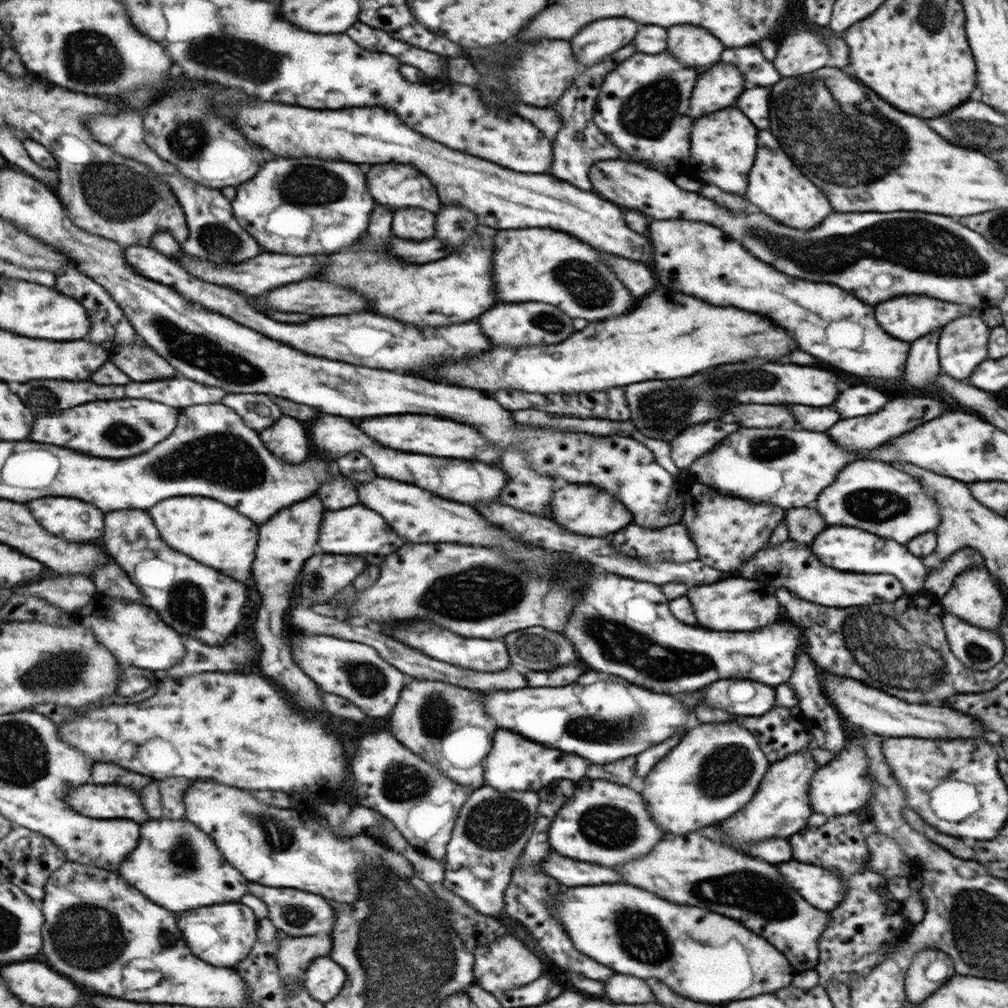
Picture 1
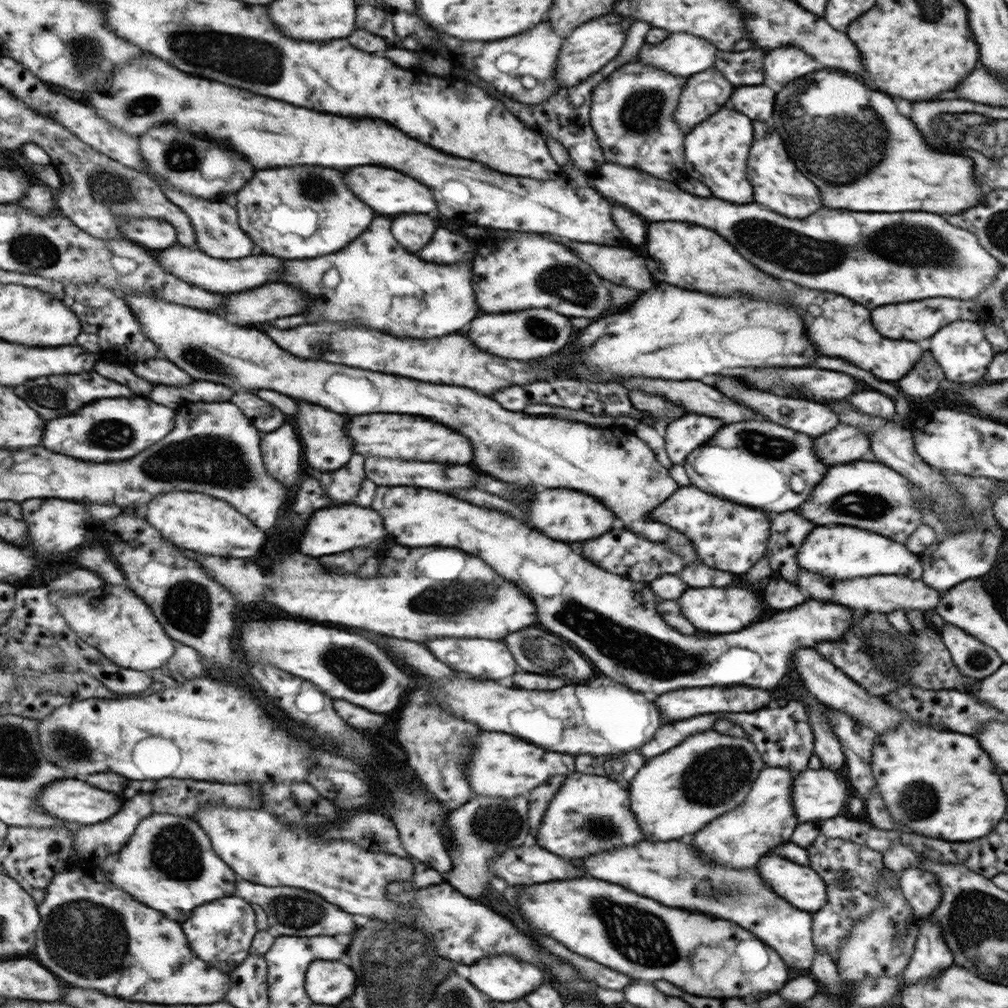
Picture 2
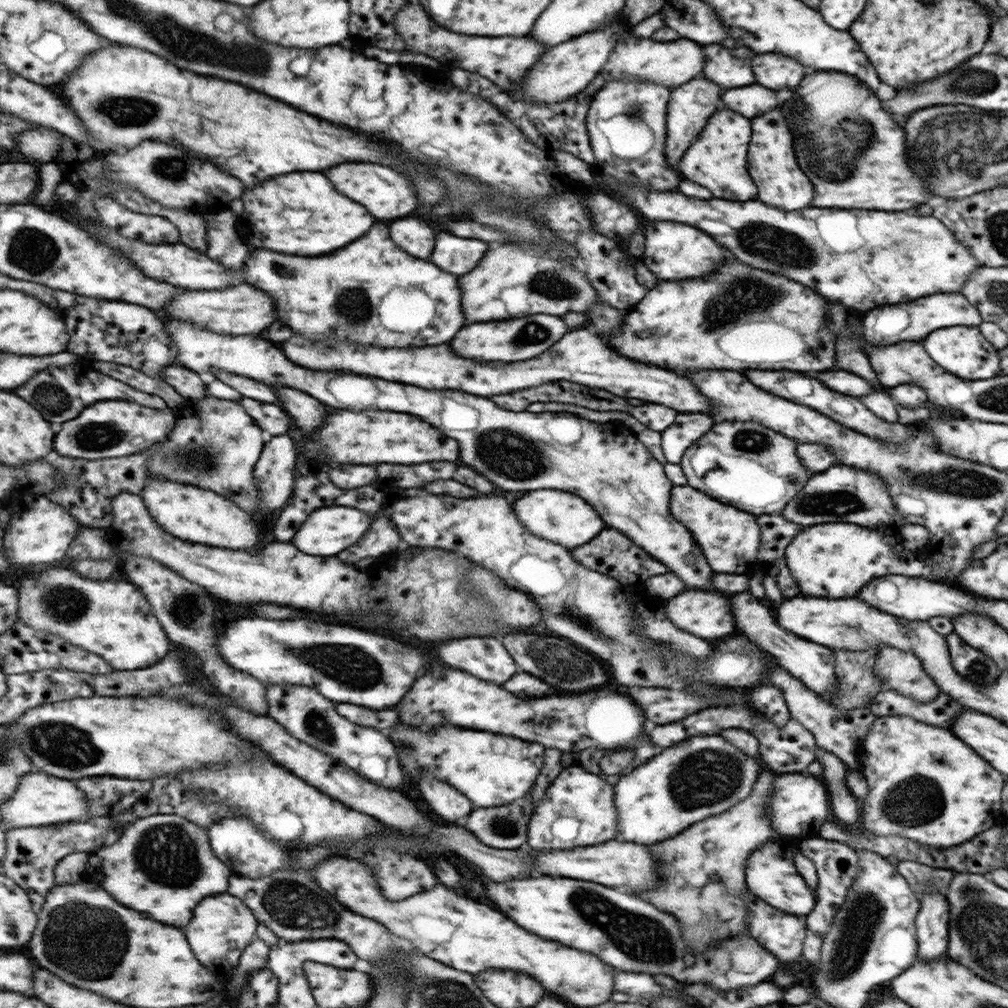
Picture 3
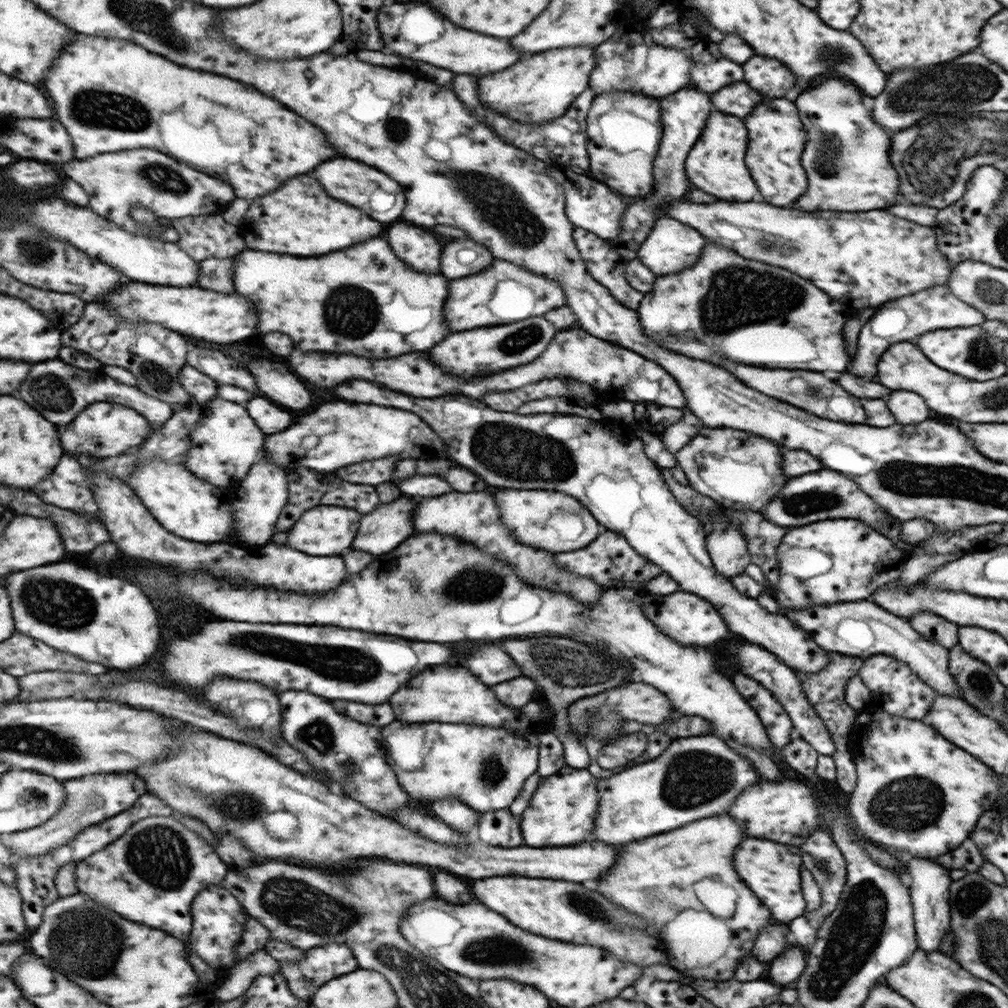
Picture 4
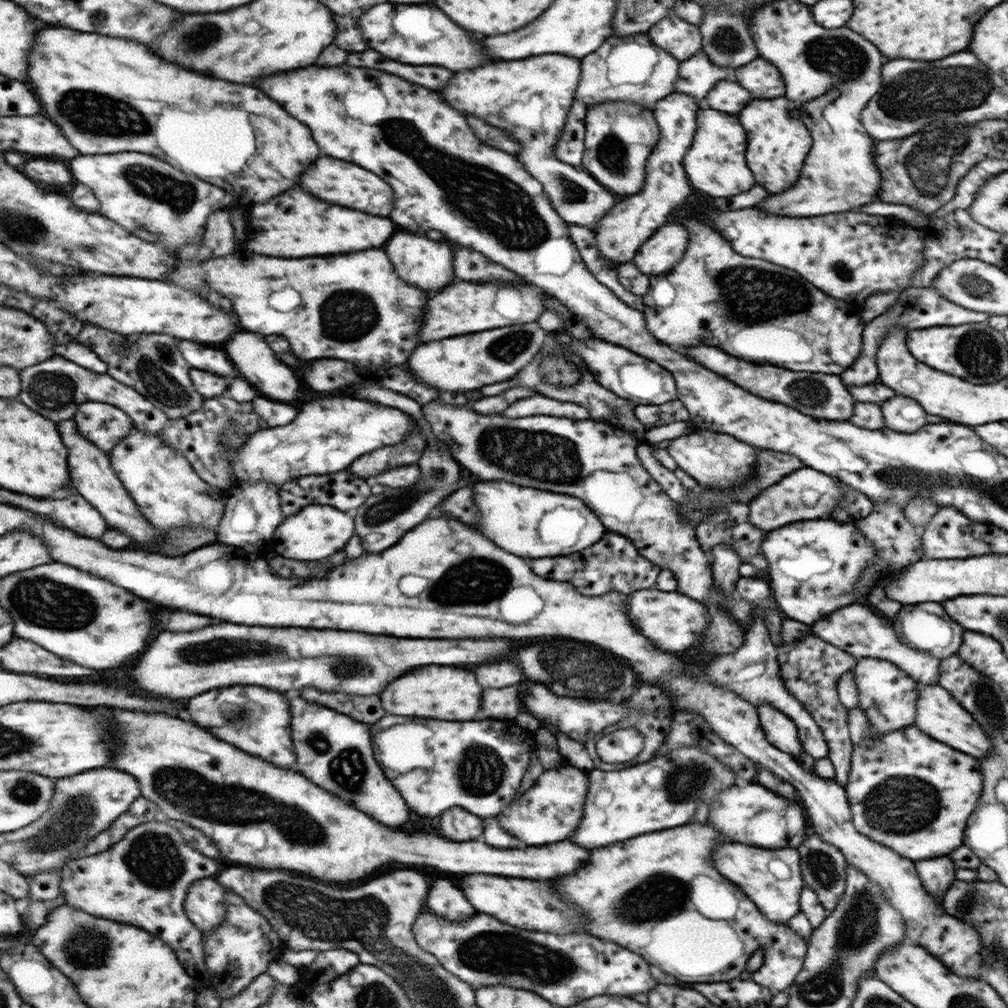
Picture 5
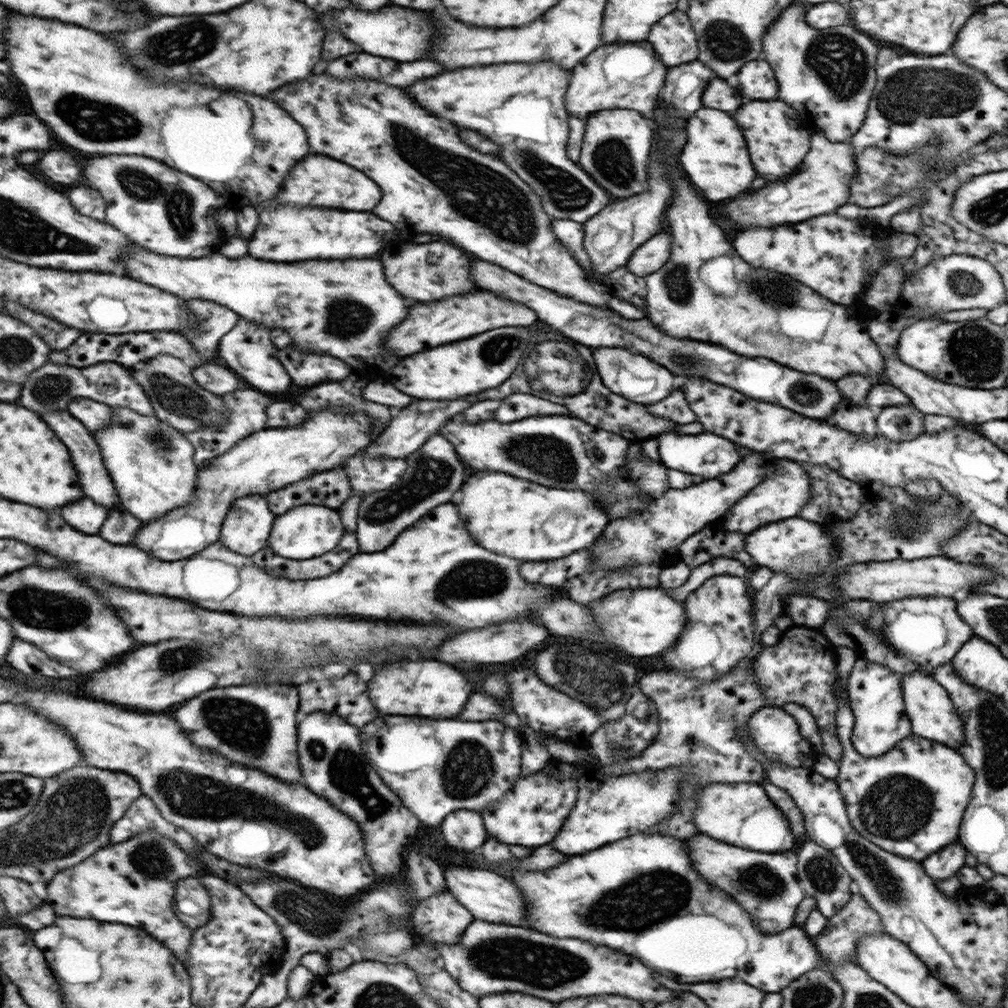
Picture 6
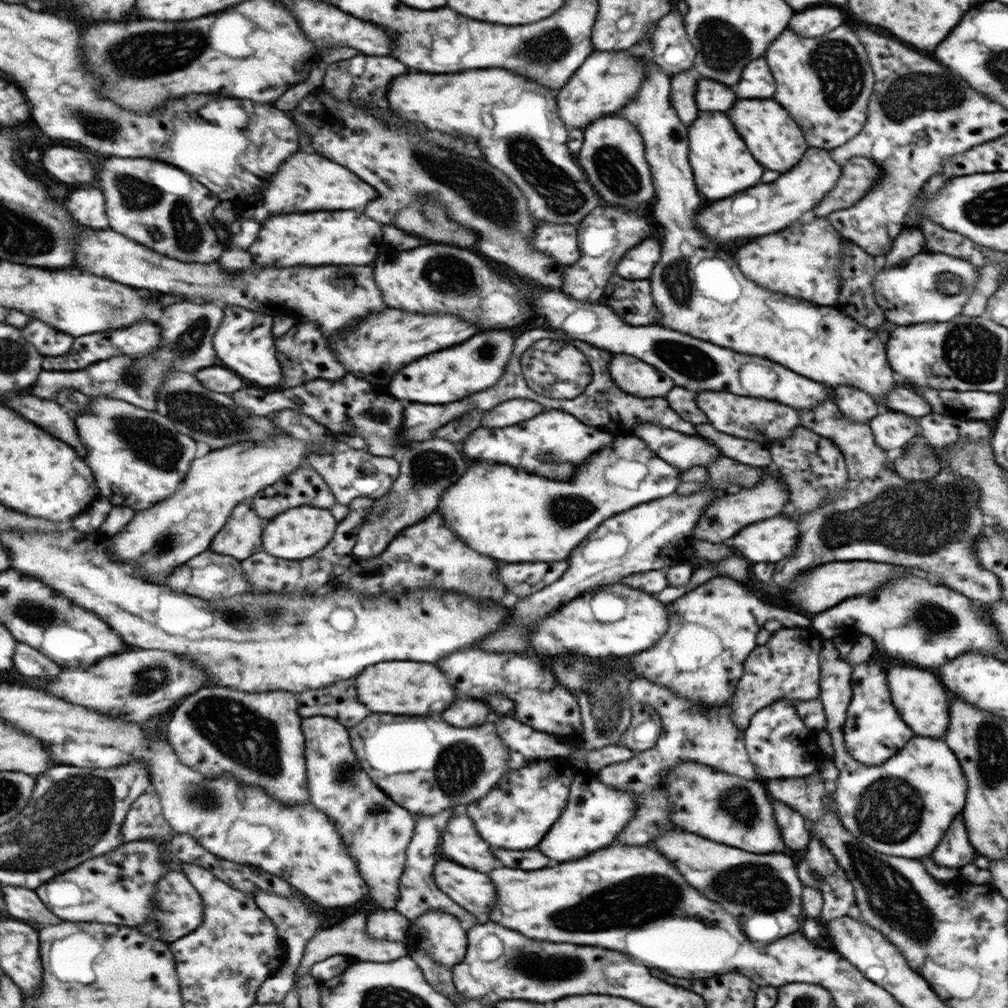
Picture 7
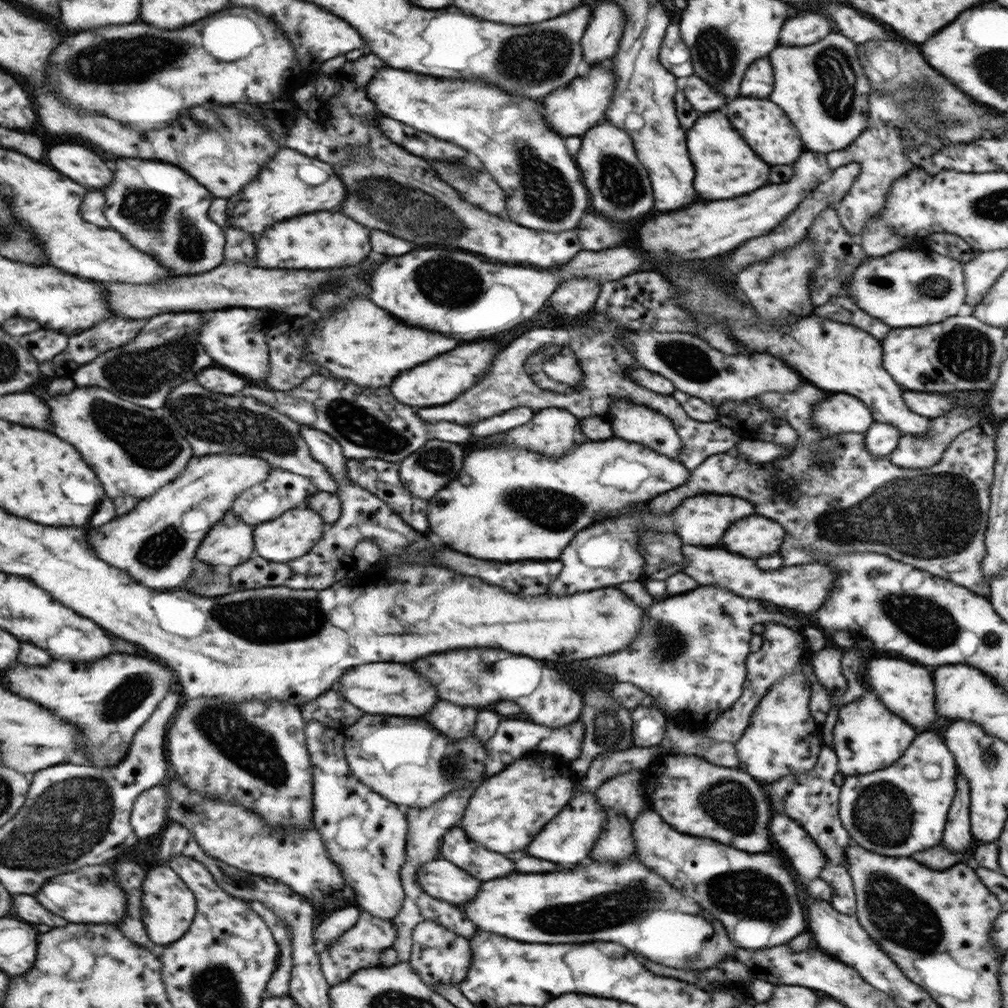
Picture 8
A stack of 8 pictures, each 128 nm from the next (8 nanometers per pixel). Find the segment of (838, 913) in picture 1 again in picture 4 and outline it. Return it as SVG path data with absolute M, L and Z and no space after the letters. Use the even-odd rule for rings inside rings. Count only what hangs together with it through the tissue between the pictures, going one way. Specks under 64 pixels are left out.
M823 828L819 831L813 831L798 847L799 856L801 857L803 868L811 874L815 884L819 887L820 892L820 905L817 910L812 910L812 912L805 912L804 918L807 920L808 924L811 926L821 926L823 922L815 922L815 918L828 917L830 912L835 908L838 903L838 898L840 897L841 891L845 887L846 881L846 870L845 861L837 846L833 843L831 833L826 833Z

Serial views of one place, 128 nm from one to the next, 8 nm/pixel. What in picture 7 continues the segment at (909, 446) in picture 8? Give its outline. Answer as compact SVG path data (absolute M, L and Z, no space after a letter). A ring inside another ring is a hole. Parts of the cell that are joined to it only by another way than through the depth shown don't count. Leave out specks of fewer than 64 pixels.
M916 435L901 450L902 455L894 460L894 472L908 481L930 479L940 469L933 447L920 435Z

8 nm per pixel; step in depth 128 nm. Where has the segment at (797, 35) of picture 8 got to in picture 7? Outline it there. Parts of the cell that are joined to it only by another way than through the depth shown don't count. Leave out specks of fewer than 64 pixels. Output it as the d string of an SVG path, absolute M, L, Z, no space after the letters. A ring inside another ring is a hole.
M809 8L803 12L795 14L795 20L791 20L791 32L801 34L801 36L819 36L835 26L839 26L843 20L841 10L837 8Z

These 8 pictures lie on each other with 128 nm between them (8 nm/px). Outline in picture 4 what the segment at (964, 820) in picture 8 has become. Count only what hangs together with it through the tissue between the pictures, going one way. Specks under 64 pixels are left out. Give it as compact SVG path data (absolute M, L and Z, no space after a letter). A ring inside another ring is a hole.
M910 858L904 863L904 867L908 874L908 892L910 893L910 903L913 905L919 949L925 952L935 951L942 936L950 929L948 905L949 885L952 883L950 872L933 861L920 858Z

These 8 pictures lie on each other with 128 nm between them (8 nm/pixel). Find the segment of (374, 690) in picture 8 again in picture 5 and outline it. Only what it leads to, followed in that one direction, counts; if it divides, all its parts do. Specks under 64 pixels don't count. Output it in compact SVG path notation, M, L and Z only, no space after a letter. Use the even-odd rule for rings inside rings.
M429 664L413 668L411 672L391 680L378 694L387 714L395 716L425 716L435 720L479 720L481 686L475 682L473 672L457 670L451 666Z

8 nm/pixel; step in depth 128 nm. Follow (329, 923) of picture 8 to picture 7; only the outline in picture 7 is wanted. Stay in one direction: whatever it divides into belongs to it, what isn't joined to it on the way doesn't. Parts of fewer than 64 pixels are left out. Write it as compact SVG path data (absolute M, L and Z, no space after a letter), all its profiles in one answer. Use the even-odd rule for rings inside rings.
M357 913L353 914L353 916L349 916L349 918L345 918L345 920L343 920L343 922L339 922L337 926L323 930L323 932L319 934L319 938L313 938L313 940L308 942L306 954L303 957L298 973L296 974L297 979L304 977L309 973L310 968L314 964L317 964L317 962L327 960L327 958L335 956L336 954L351 955L357 958L357 960L363 961L387 962L397 960L397 958L410 952L410 948L404 940L370 941L369 936L365 936L363 928L365 928L365 918L363 918L361 914ZM323 936L325 936L325 938L323 938ZM321 940L325 940L325 942L321 942Z

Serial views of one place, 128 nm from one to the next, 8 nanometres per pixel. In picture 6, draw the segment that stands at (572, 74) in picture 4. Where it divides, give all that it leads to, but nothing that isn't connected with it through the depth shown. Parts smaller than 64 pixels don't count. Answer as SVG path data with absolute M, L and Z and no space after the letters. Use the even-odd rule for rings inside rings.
M550 60L529 64L499 64L487 68L459 68L413 82L407 94L415 104L461 128L480 132L498 146L495 156L503 161L541 200L553 220L585 223L609 204L609 196L567 154L569 113L563 95L570 73Z

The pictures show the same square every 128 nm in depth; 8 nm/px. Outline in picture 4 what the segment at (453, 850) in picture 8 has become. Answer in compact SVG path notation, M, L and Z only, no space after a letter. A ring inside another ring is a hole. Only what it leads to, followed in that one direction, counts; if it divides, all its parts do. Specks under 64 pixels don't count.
M441 799L441 801L433 801L430 805L433 808L429 808L429 810L435 812L438 820L443 821L449 828L458 830L458 832L469 832L476 825L479 816L456 799Z

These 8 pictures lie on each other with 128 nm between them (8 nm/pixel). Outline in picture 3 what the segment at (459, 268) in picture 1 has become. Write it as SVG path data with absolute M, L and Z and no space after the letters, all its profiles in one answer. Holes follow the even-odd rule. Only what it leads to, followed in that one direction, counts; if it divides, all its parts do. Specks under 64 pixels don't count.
M375 224L375 228L371 228L371 232L363 236L363 240L355 240L355 244L347 244L347 248L341 248L331 256L303 258L303 256L285 256L271 250L255 250L247 257L244 274L247 274L247 283L269 292L275 298L279 320L283 318L283 322L291 326L295 334L303 334L309 340L339 338L379 348L435 346L437 342L441 344L451 340L451 336L465 322L459 304L457 278L433 266L431 262L411 258L409 254L399 250L389 240L387 226L383 224Z

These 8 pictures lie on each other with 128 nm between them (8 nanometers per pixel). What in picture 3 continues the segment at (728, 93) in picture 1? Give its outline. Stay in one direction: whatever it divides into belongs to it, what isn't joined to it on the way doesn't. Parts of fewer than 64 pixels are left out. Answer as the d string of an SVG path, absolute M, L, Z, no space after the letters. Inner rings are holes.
M701 75L689 80L685 84L670 89L670 102L666 109L666 142L665 154L667 154L667 168L675 168L689 144L693 143L695 136L701 132L701 128L705 126L707 118L715 112L717 104L719 104L719 94L723 90L709 82Z

